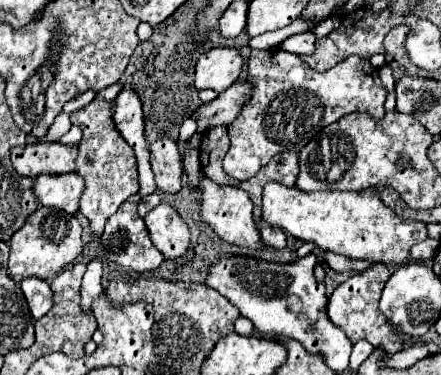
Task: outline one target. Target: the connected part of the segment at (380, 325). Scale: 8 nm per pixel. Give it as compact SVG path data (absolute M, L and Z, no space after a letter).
M375 263L373 267L369 267L363 273L357 273L353 277L349 277L345 283L341 283L333 295L329 297L327 303L327 315L331 319L333 325L337 325L349 339L351 343L357 343L359 339L367 339L371 345L375 347L383 347L389 355L391 353L399 353L403 349L403 341L397 335L397 331L393 329L393 325L383 317L383 313L379 311L379 297L383 291L383 285L387 283L389 277L389 269L383 263Z

